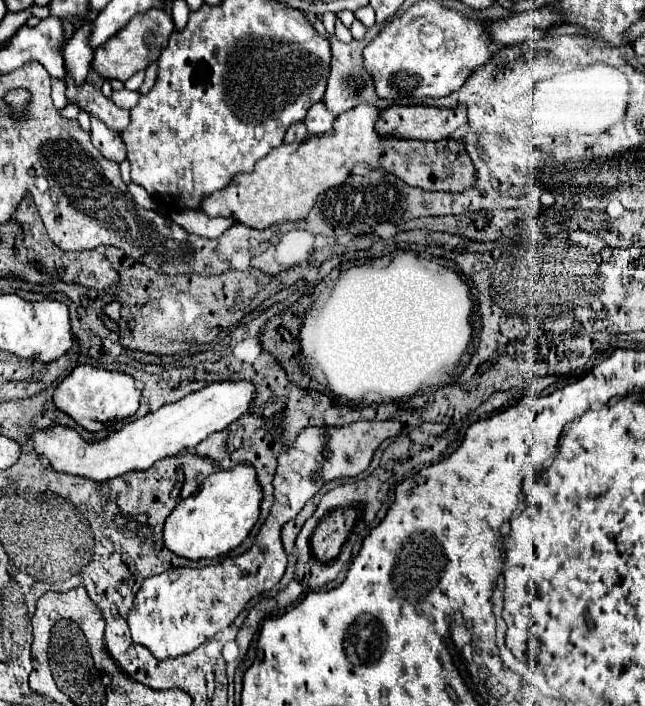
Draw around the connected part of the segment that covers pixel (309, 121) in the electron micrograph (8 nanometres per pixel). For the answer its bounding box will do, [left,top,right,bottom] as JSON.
[305,103,335,135]

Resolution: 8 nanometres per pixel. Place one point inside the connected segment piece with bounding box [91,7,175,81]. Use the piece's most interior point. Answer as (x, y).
(137, 45)

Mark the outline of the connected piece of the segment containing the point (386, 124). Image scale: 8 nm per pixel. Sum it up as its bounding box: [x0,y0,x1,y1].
[375,105,467,141]

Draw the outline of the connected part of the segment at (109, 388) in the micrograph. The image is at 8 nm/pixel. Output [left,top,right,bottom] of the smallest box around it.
[53,363,141,431]

